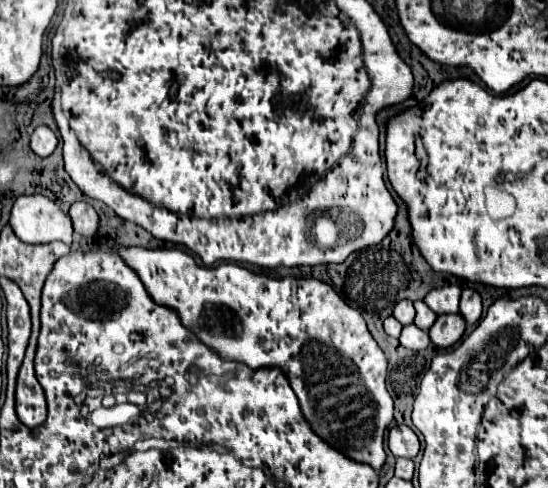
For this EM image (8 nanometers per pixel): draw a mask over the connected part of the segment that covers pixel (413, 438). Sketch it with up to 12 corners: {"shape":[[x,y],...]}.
{"shape":[[407,425],[389,429],[395,457],[415,459],[419,439]]}

